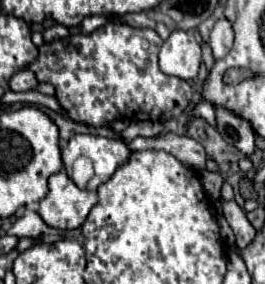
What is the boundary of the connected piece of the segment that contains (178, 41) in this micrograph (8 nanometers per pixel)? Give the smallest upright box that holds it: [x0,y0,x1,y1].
[160,31,202,79]

